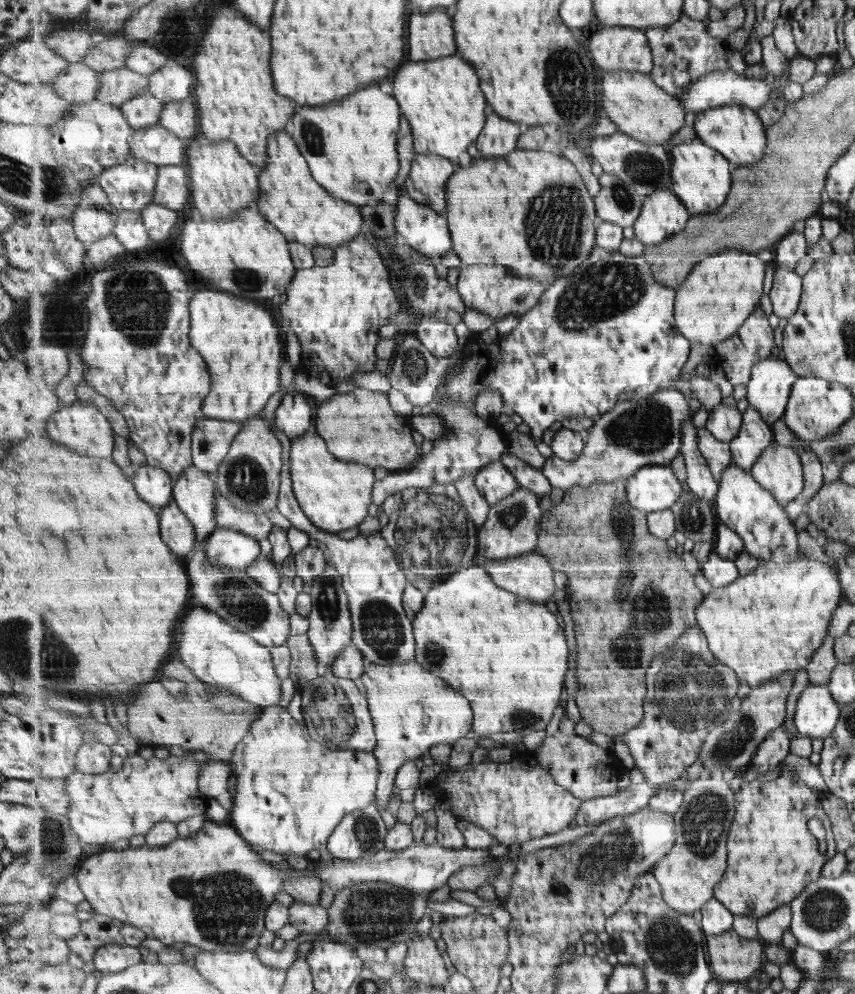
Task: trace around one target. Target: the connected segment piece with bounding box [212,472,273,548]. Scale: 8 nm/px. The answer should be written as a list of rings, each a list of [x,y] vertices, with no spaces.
[[[216,475],[215,478],[215,499],[217,499],[217,526],[228,528],[231,530],[243,531],[249,536],[253,536],[259,542],[265,542],[263,548],[269,548],[269,534],[273,532],[273,522],[269,520],[269,516],[265,514],[255,514],[255,512],[240,511],[235,508],[227,498],[221,496],[219,488],[217,488]]]

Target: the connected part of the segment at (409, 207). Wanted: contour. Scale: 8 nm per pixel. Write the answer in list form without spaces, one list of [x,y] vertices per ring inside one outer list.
[[[401,191],[395,204],[395,227],[397,227],[397,237],[402,235],[407,244],[415,251],[425,257],[440,258],[447,252],[454,250],[450,223],[445,214],[435,212],[430,206],[425,206],[421,202],[411,198],[407,192]]]

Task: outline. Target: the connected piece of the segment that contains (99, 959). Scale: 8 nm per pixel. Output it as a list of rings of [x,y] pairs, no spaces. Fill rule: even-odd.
[[[105,944],[96,950],[94,964],[96,970],[103,975],[117,974],[131,966],[143,962],[143,954],[139,947],[125,944]]]

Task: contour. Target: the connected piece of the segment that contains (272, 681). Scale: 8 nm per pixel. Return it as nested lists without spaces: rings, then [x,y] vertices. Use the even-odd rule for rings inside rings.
[[[191,604],[191,610],[187,610],[187,618],[183,618],[183,626],[179,626],[179,630],[183,630],[183,634],[179,634],[177,652],[200,681],[257,706],[257,716],[266,707],[275,706],[281,700],[281,678],[275,670],[269,647],[262,646],[251,635],[231,626],[219,614],[213,614],[197,604]]]

